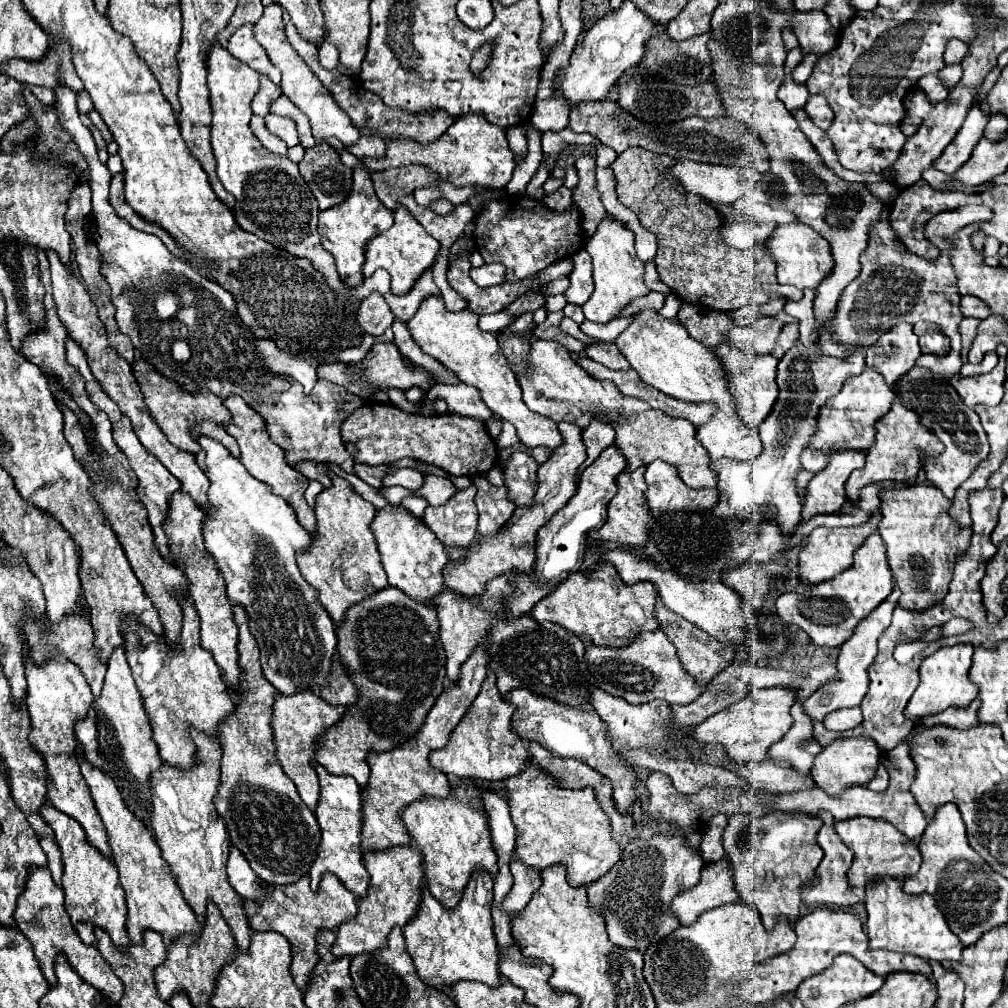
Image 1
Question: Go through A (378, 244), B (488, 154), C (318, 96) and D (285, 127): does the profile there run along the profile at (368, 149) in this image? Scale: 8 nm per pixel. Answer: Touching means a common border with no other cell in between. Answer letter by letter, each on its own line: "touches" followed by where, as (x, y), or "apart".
A: apart
B: touches (377, 158)
C: touches (354, 142)
D: apart

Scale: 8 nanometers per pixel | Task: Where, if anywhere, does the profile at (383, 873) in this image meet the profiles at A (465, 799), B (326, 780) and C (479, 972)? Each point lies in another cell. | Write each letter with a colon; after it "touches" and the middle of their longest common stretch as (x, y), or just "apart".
A: touches (422, 861)
B: touches (368, 875)
C: touches (418, 909)

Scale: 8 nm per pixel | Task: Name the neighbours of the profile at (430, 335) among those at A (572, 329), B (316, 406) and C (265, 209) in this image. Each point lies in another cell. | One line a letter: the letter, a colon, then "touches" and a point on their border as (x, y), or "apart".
A: apart
B: apart
C: touches (420, 304)

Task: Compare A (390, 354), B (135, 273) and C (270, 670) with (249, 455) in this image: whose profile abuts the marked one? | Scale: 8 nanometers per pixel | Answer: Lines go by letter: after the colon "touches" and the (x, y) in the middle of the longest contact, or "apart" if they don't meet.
A: apart
B: touches (238, 395)
C: touches (277, 495)

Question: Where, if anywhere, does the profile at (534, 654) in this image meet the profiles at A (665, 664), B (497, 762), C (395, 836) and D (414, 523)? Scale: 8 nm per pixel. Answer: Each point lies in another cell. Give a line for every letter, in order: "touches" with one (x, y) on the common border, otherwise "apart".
A: touches (589, 664)
B: touches (496, 684)
C: touches (469, 658)
D: touches (437, 595)

